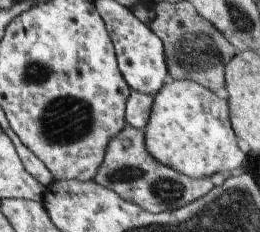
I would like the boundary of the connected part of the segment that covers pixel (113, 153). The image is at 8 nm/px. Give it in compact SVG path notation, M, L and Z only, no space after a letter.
M128 125L107 143L103 162L92 180L115 192L119 198L150 213L160 213L185 206L207 194L213 187L210 178L191 178L156 161L145 148L144 132Z

